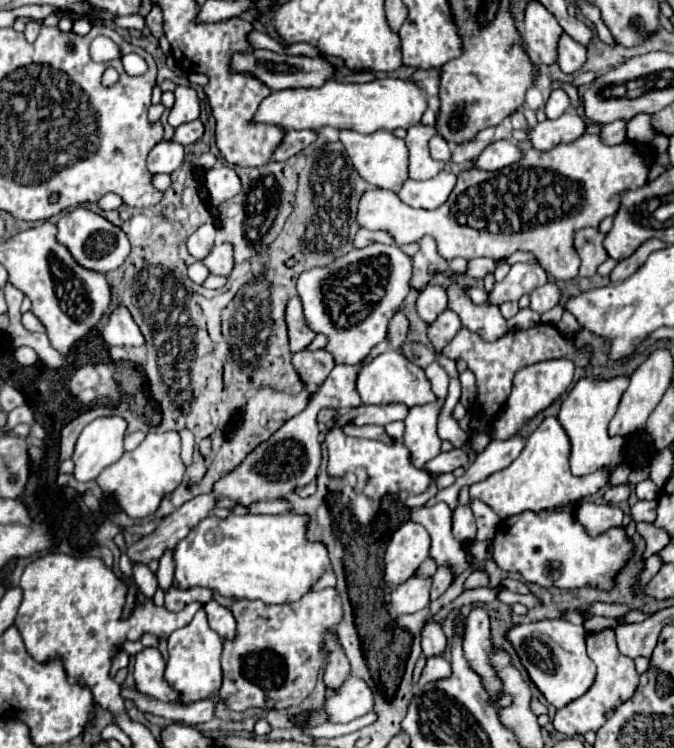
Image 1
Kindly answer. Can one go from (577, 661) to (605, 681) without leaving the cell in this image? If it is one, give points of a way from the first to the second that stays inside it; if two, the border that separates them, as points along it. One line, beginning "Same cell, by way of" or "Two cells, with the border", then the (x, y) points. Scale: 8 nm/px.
Two cells, with the border (558, 709), (562, 709), (570, 704), (570, 702), (581, 698), (596, 681), (597, 666), (588, 656), (587, 636)

